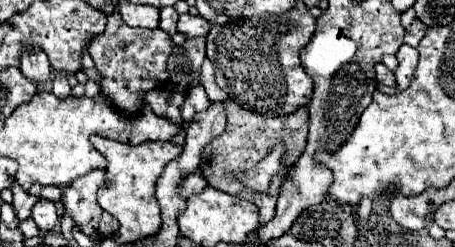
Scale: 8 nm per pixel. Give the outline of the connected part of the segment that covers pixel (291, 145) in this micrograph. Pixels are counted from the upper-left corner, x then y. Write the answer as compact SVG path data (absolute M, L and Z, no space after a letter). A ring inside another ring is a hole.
M232 101L224 103L224 105L226 105L226 115L228 115L226 129L210 145L204 147L202 161L200 161L200 171L202 171L204 179L210 185L214 185L216 189L220 189L224 193L230 193L230 195L236 195L236 197L246 197L248 201L256 203L256 207L260 209L260 225L258 225L258 229L260 229L276 213L276 199L278 199L278 193L280 193L280 185L284 181L284 175L274 177L274 181L270 181L270 187L268 187L266 193L252 193L252 189L246 189L244 185L240 185L240 181L236 181L234 173L252 169L258 161L262 161L262 155L270 153L270 149L276 147L278 143L282 143L284 149L286 149L284 151L284 157L282 157L282 163L286 167L292 167L298 161L298 157L302 155L304 147L306 147L308 111L306 111L306 107L300 107L296 113L264 119L262 115L250 113L250 111L242 109L240 105L236 105Z

